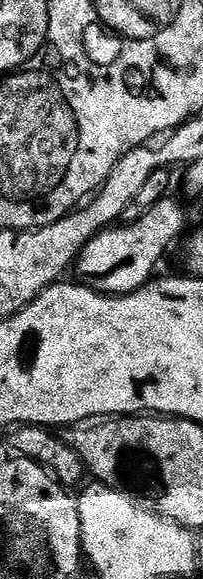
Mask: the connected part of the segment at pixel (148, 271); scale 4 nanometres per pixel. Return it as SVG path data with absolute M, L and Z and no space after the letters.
M172 199L158 201L147 213L142 213L136 221L120 224L103 230L85 246L73 266L78 284L87 286L97 293L122 295L143 288L156 276L155 268L163 257L163 252L184 236L187 213Z

